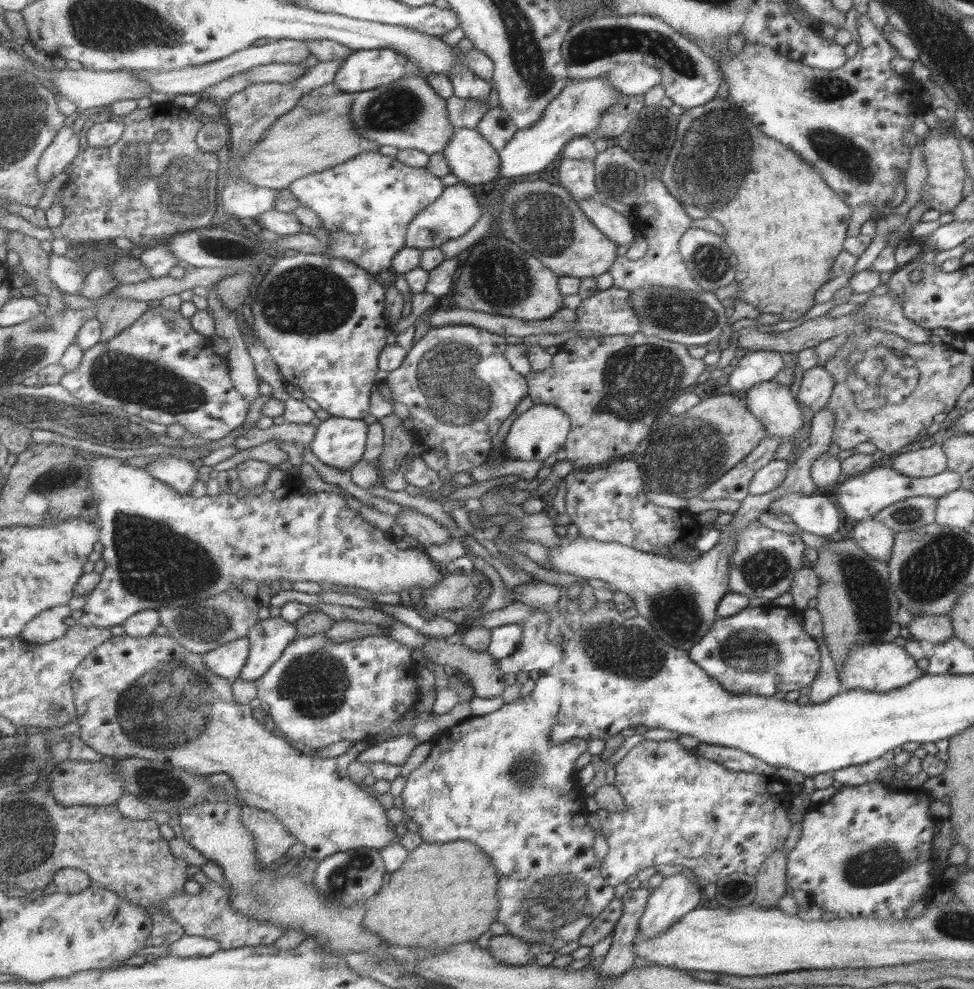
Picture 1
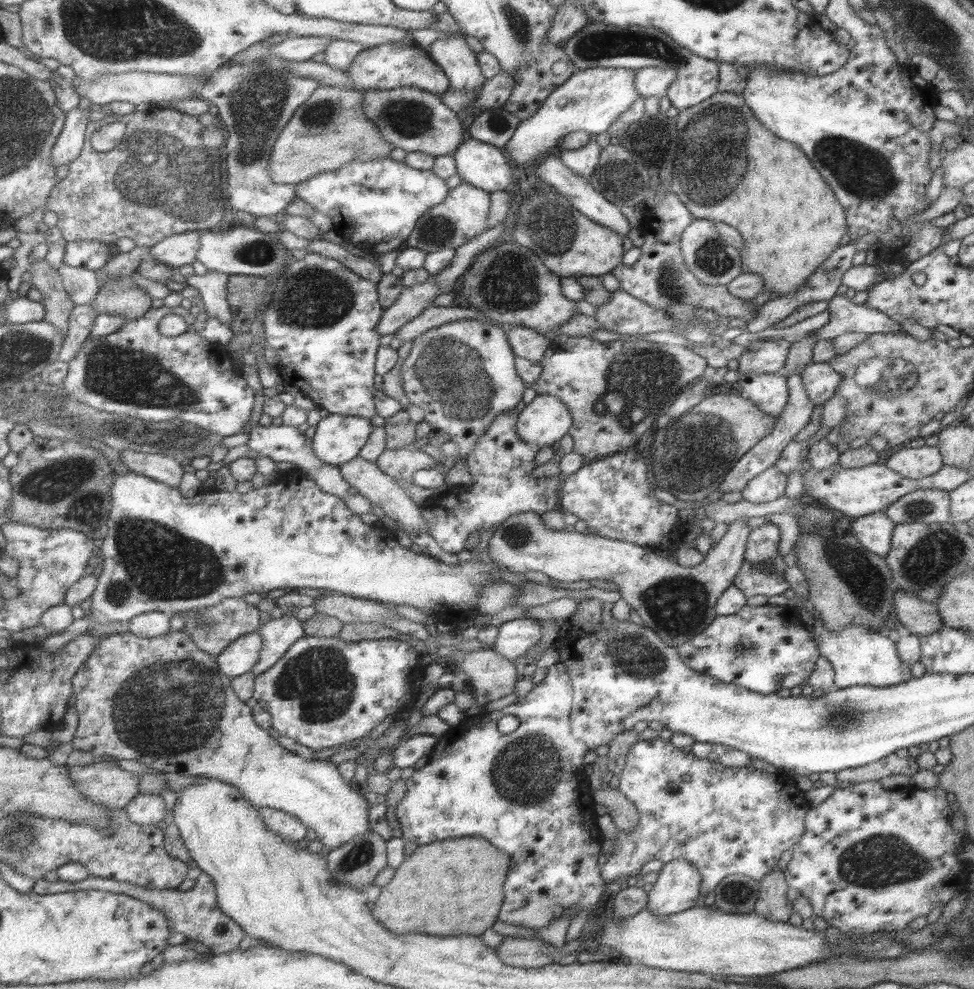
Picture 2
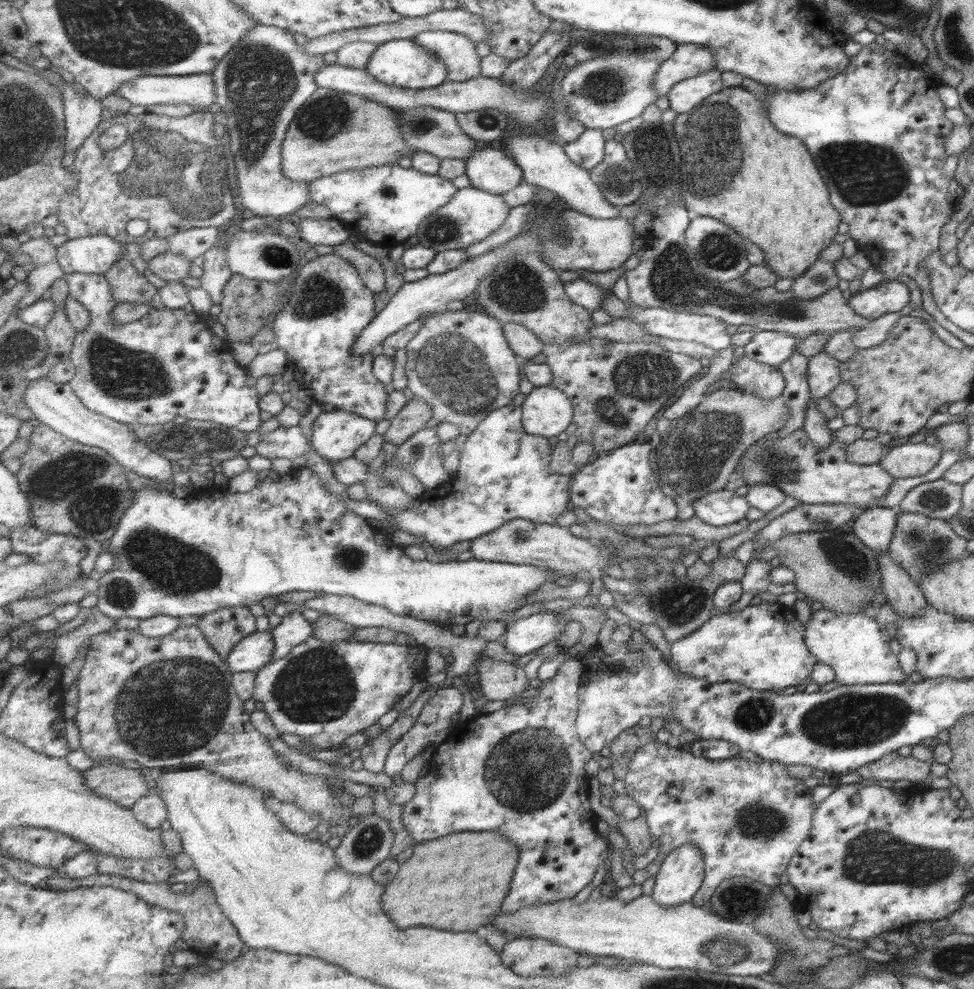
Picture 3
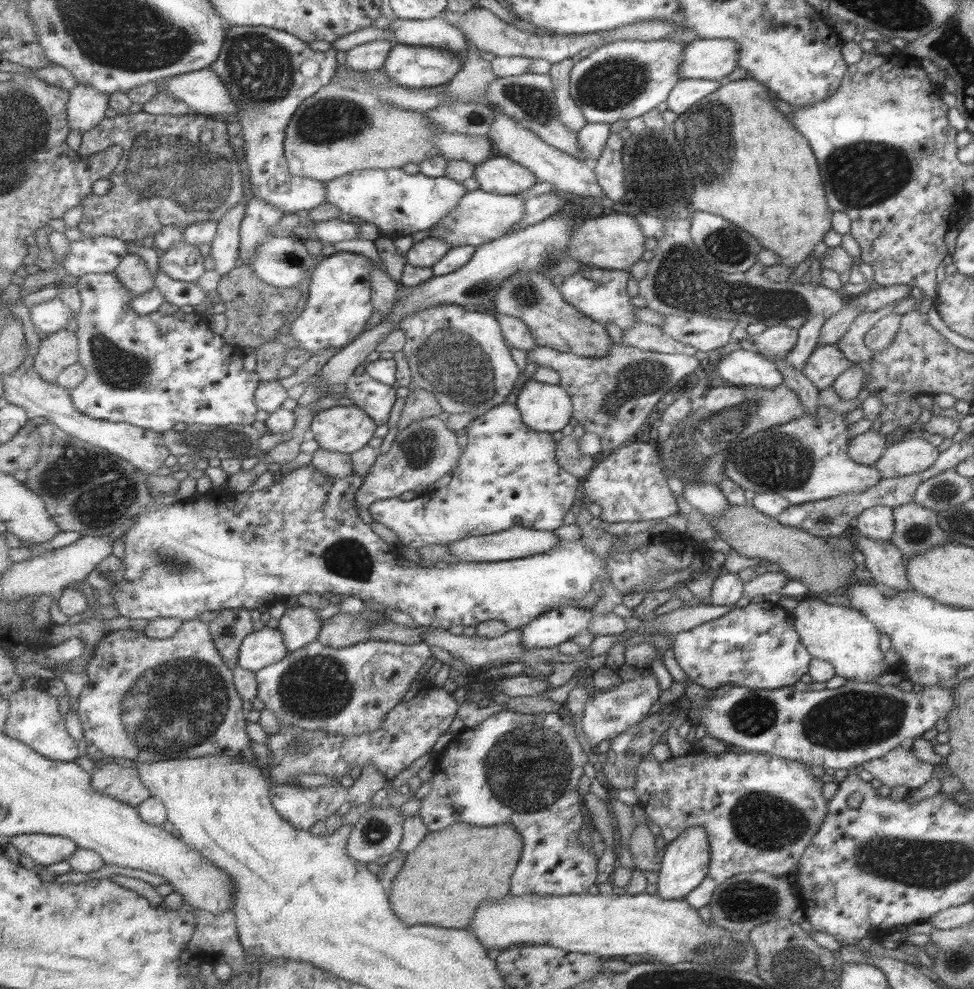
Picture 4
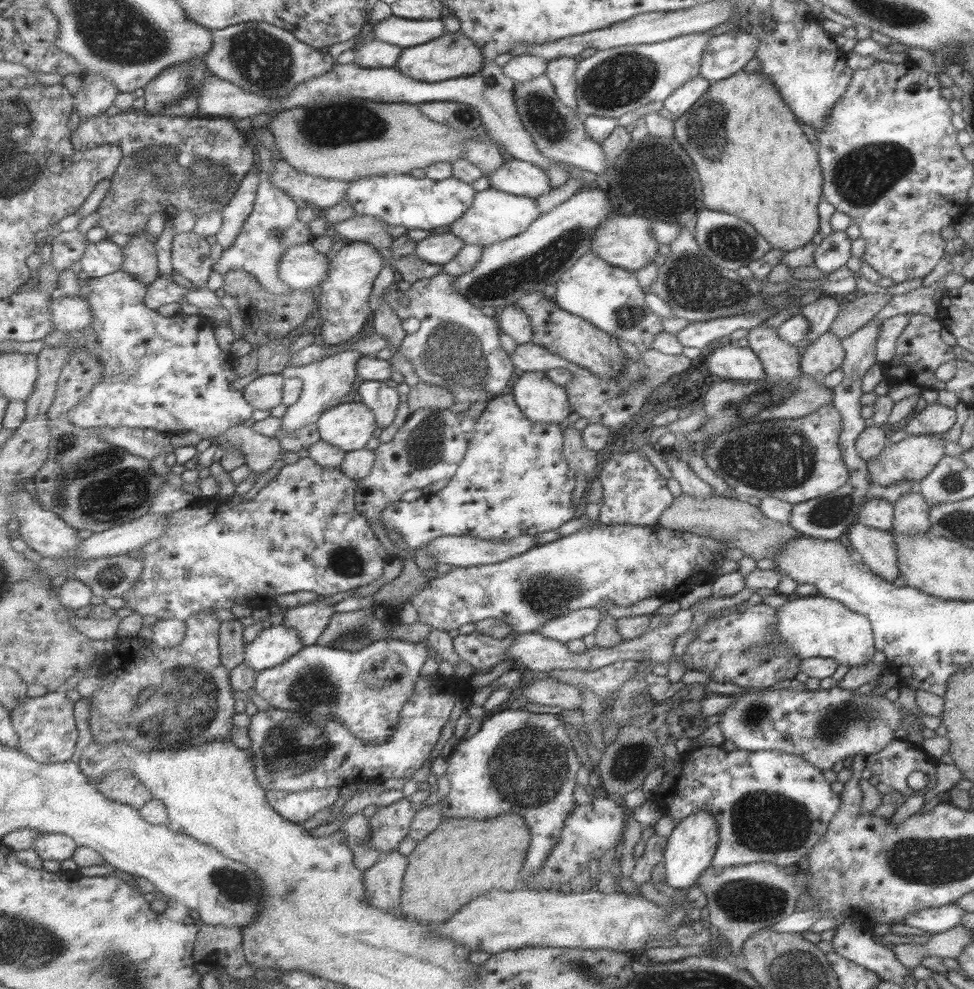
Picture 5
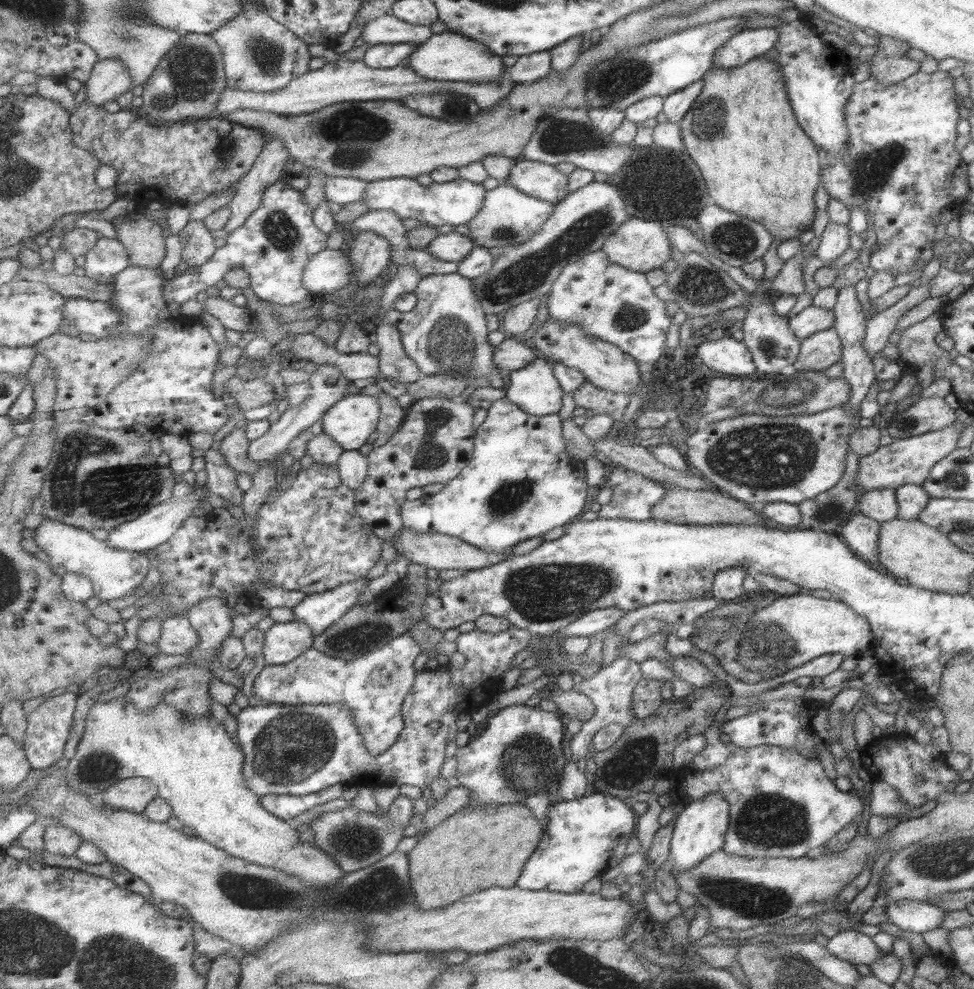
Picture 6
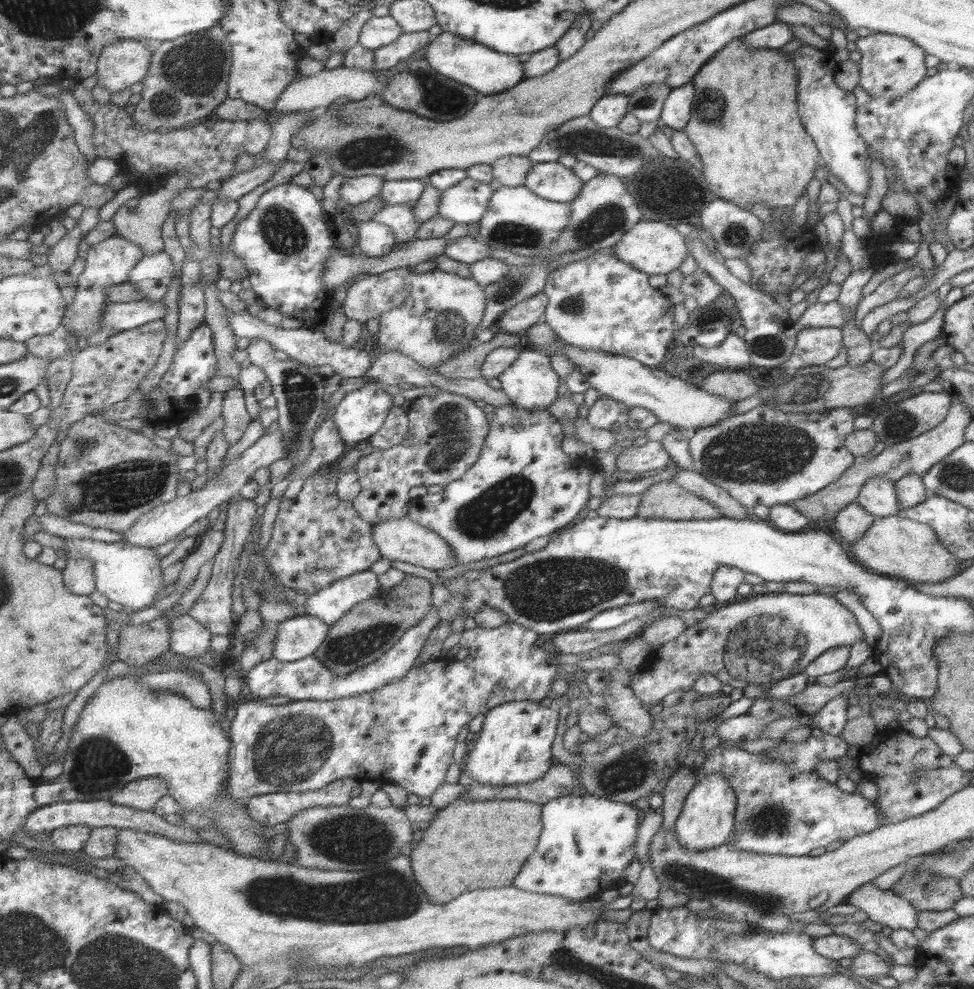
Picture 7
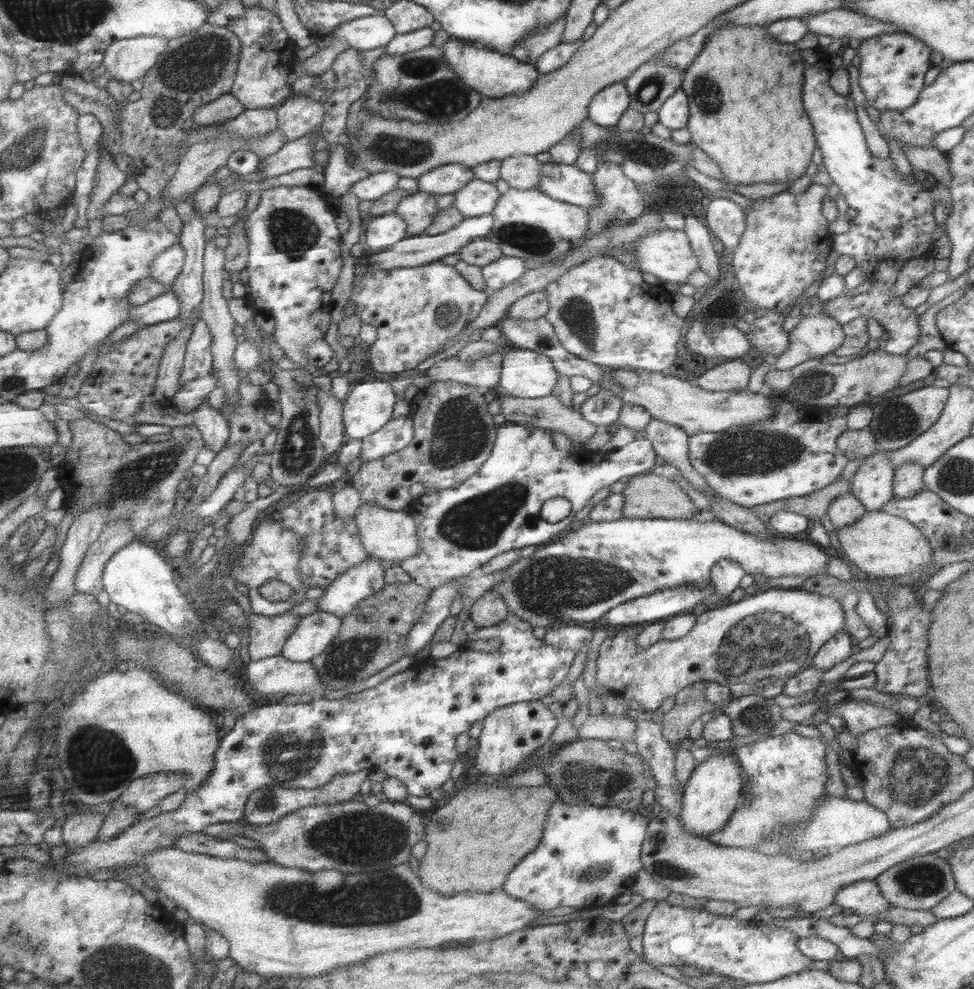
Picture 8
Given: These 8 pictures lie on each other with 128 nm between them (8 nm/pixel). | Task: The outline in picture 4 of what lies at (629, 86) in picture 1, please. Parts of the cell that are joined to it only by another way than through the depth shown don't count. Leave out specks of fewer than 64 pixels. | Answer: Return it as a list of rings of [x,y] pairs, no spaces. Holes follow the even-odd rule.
[[[701,38],[693,40],[683,49],[681,63],[677,65],[679,78],[696,78],[723,82],[729,73],[737,67],[737,44],[731,38]]]

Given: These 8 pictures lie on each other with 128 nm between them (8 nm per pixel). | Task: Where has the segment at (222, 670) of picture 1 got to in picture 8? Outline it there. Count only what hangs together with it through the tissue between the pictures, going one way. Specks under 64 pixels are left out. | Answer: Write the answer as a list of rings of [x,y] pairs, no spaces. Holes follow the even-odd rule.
[[[319,610],[301,617],[299,625],[287,639],[283,656],[295,662],[312,661],[324,653],[341,633],[343,617]]]

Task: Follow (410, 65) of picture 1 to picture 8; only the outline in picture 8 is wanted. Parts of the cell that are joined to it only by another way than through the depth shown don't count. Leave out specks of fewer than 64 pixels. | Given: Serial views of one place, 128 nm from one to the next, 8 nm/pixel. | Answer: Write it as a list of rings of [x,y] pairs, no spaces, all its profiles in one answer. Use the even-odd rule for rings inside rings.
[[[451,36],[445,46],[445,59],[443,62],[451,66],[469,86],[479,90],[485,97],[503,98],[511,94],[527,92],[541,77],[536,64],[521,62],[510,53],[501,53],[491,48],[482,49],[473,44],[465,43],[462,39]]]

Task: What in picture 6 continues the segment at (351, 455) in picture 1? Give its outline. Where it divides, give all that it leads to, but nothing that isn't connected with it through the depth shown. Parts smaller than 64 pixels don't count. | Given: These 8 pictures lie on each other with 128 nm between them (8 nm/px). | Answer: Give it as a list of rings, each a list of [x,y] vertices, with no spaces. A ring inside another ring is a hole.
[[[356,392],[349,394],[329,409],[322,418],[323,431],[333,436],[346,451],[357,451],[363,448],[369,440],[369,436],[378,430],[381,420],[381,402],[378,395],[363,395]]]

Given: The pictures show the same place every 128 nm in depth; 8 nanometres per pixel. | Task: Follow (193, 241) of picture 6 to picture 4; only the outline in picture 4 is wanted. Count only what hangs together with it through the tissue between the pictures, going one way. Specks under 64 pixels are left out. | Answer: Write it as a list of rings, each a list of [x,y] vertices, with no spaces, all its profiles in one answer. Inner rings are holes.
[[[186,241],[175,244],[168,252],[159,256],[159,268],[170,278],[182,282],[196,283],[205,274],[205,260],[197,246]]]

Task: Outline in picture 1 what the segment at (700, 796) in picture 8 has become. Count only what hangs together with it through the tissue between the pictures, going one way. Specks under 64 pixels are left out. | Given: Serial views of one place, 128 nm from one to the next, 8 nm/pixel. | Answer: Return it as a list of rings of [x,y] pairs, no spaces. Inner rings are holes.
[[[680,873],[663,878],[657,888],[649,889],[639,922],[639,934],[643,938],[653,938],[674,926],[683,914],[697,907],[701,897],[701,889]]]

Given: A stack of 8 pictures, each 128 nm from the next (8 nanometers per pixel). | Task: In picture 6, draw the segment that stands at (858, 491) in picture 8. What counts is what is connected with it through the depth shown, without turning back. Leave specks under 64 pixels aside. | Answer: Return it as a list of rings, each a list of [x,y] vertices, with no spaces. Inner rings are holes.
[[[891,488],[873,489],[863,492],[857,503],[858,512],[879,523],[893,520],[897,516],[897,502]]]

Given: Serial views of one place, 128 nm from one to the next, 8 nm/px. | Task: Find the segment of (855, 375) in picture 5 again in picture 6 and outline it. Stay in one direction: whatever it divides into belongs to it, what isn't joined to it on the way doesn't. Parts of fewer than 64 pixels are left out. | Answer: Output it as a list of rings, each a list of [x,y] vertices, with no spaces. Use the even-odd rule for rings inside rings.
[[[932,279],[917,287],[911,287],[909,292],[903,298],[897,300],[893,306],[875,313],[866,320],[865,333],[862,339],[862,348],[865,354],[869,356],[869,360],[873,358],[873,354],[877,354],[884,348],[888,342],[888,336],[894,332],[897,319],[910,308],[913,308],[919,302],[929,297],[927,289],[929,289]]]

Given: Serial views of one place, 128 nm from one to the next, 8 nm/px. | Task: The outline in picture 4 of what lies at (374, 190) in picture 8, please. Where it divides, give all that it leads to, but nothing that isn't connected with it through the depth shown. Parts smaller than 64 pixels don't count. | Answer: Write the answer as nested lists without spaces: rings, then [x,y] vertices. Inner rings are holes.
[[[231,26],[227,30],[227,38],[219,58],[210,66],[229,86],[239,106],[236,120],[242,127],[242,138],[245,141],[243,148],[250,169],[253,198],[266,200],[269,205],[285,214],[303,215],[327,203],[327,182],[304,177],[297,178],[291,174],[285,146],[289,122],[295,116],[299,106],[324,86],[332,83],[340,66],[337,63],[337,51],[335,48],[324,52],[311,50],[307,42],[286,30],[268,26]]]

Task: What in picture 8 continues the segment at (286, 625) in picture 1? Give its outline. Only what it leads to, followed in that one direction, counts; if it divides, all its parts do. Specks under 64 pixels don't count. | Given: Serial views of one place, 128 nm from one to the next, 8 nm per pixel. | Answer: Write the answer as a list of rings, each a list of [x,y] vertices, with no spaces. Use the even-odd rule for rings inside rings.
[[[371,556],[363,564],[349,568],[326,587],[319,598],[319,608],[344,618],[353,613],[361,601],[380,593],[387,586],[387,568],[381,564],[381,558]]]

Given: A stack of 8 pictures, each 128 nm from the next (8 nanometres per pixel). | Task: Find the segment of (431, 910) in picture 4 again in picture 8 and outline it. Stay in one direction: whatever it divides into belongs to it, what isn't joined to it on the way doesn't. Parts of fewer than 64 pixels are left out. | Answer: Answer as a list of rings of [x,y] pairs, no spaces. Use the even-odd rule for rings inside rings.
[[[549,784],[533,787],[467,785],[445,805],[428,811],[431,815],[426,824],[427,851],[420,860],[418,875],[425,886],[431,886],[439,894],[445,894],[447,890],[447,896],[455,896],[461,892],[463,858],[467,858],[469,864],[465,866],[463,890],[481,888],[493,892],[501,888],[507,882],[507,874],[541,844],[545,836],[545,820],[555,801],[557,792]]]

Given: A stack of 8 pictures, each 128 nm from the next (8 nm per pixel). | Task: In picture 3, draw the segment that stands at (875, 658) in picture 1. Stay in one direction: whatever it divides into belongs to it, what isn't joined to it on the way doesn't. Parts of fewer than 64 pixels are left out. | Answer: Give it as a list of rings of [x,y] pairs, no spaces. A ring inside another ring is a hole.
[[[821,607],[811,612],[804,627],[803,640],[807,650],[834,670],[837,685],[900,684],[907,681],[897,657],[889,650],[877,622],[869,614],[833,614]]]

